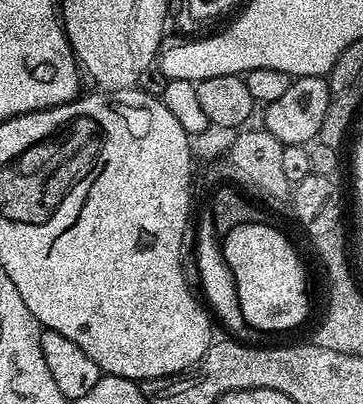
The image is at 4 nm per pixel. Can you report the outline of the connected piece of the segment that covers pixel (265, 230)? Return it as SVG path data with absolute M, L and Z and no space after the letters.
M270 223L237 225L222 236L224 261L236 282L241 313L260 333L287 331L307 315L307 275L295 247Z

